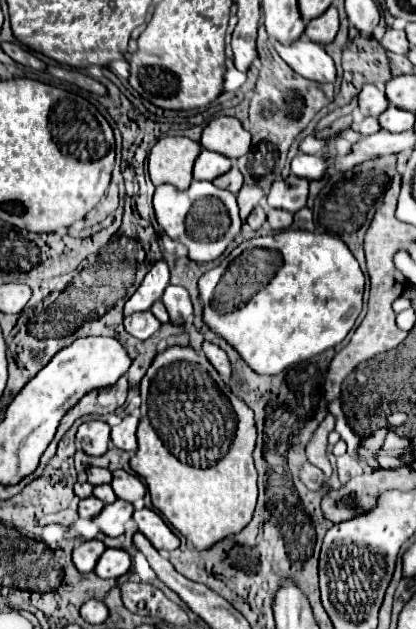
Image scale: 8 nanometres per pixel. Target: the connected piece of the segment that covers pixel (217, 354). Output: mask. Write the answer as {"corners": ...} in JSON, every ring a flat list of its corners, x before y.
{"corners":[[204,341,202,351,204,351,204,355,210,359,210,363,218,369,218,373,224,377,224,381,228,381,228,379,232,377,232,365,230,365,230,359,228,359,226,351,220,349,218,345,210,343,210,341]]}

